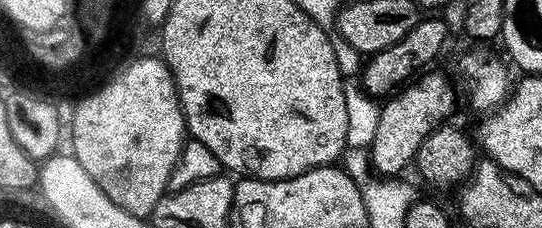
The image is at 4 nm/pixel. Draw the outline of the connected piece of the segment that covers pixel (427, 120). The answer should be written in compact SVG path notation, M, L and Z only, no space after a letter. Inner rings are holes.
M428 70L419 78L413 79L407 86L401 87L395 94L389 95L383 101L380 109L380 117L378 118L377 133L374 134L373 142L370 147L371 171L380 178L396 178L401 175L403 168L413 163L416 158L418 146L422 146L422 142L428 137L432 131L441 122L447 121L448 116L455 110L456 92L452 89L452 84L440 72L432 72L436 70ZM440 100L445 100L444 105L440 105Z

